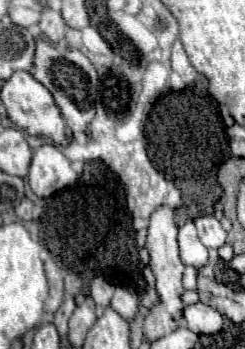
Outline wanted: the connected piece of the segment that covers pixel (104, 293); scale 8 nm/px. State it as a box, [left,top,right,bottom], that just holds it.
[90,277,114,315]

